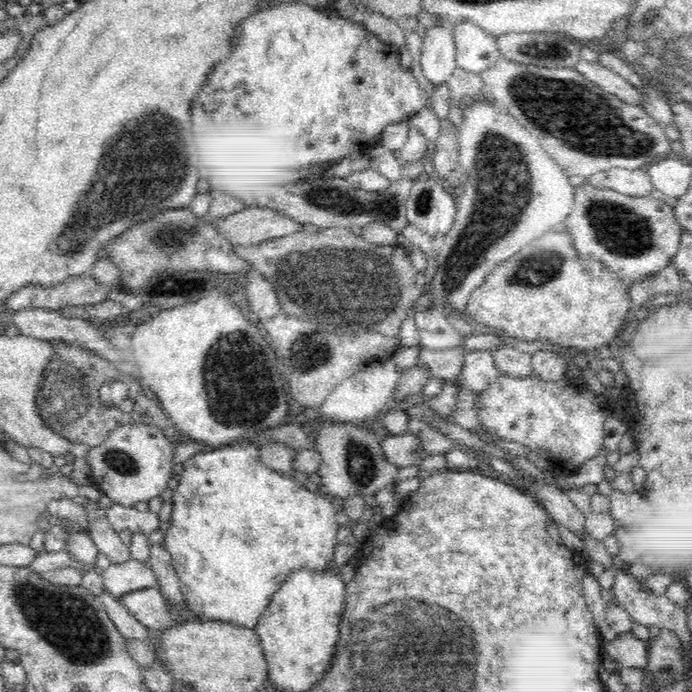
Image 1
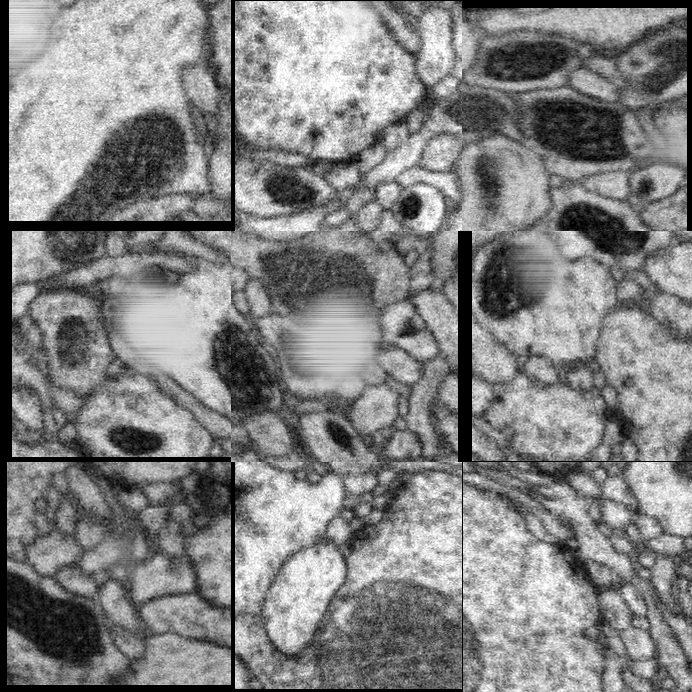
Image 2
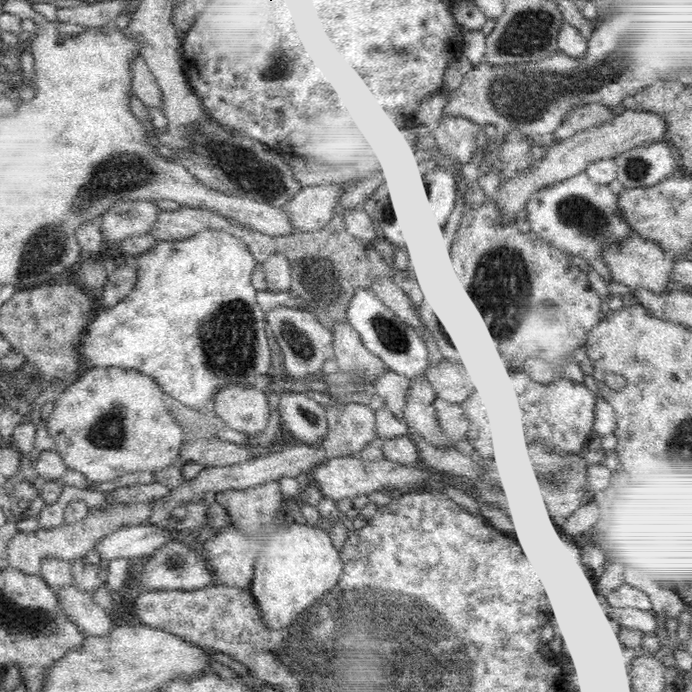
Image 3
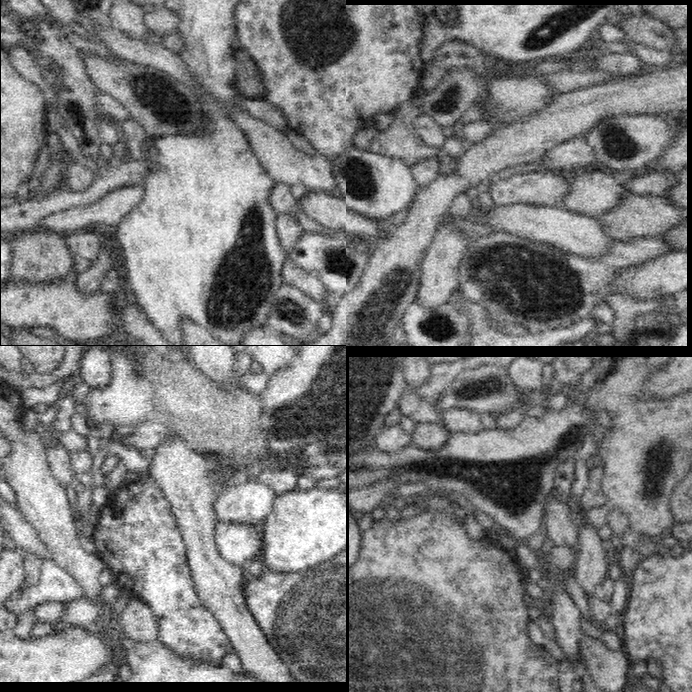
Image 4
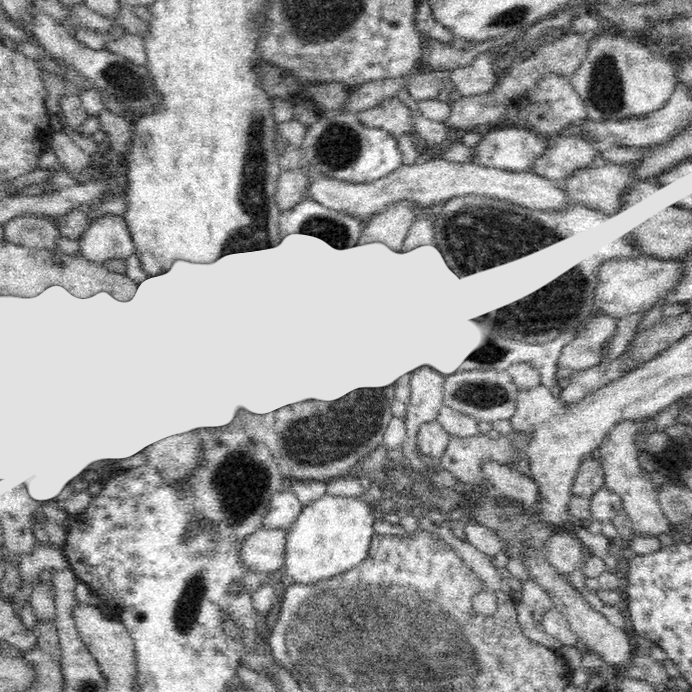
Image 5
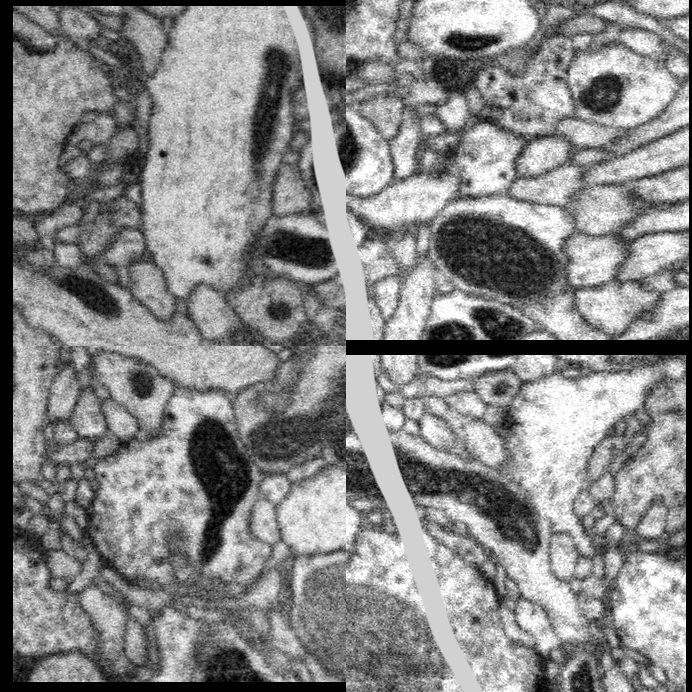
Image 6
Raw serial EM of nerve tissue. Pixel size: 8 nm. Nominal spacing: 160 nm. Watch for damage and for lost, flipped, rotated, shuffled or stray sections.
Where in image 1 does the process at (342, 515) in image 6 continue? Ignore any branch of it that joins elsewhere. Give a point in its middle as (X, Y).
(300, 633)

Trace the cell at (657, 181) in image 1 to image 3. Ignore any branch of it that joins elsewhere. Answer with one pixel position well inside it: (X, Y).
(651, 165)

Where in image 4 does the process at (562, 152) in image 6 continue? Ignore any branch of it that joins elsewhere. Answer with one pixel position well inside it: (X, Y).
(595, 193)

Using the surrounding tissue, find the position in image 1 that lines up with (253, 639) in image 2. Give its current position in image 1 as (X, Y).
(245, 638)

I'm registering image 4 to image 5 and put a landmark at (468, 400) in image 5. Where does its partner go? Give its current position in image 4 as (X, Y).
(473, 395)

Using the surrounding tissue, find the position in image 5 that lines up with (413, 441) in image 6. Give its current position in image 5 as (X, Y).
(411, 448)

